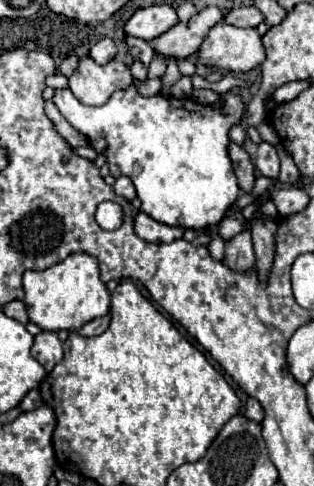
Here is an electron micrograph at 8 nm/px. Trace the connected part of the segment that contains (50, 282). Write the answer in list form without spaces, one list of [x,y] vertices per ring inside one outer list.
[[[70,255],[46,271],[24,273],[24,305],[32,323],[44,331],[78,331],[82,325],[110,311],[110,293],[100,281],[100,267],[92,255]]]

